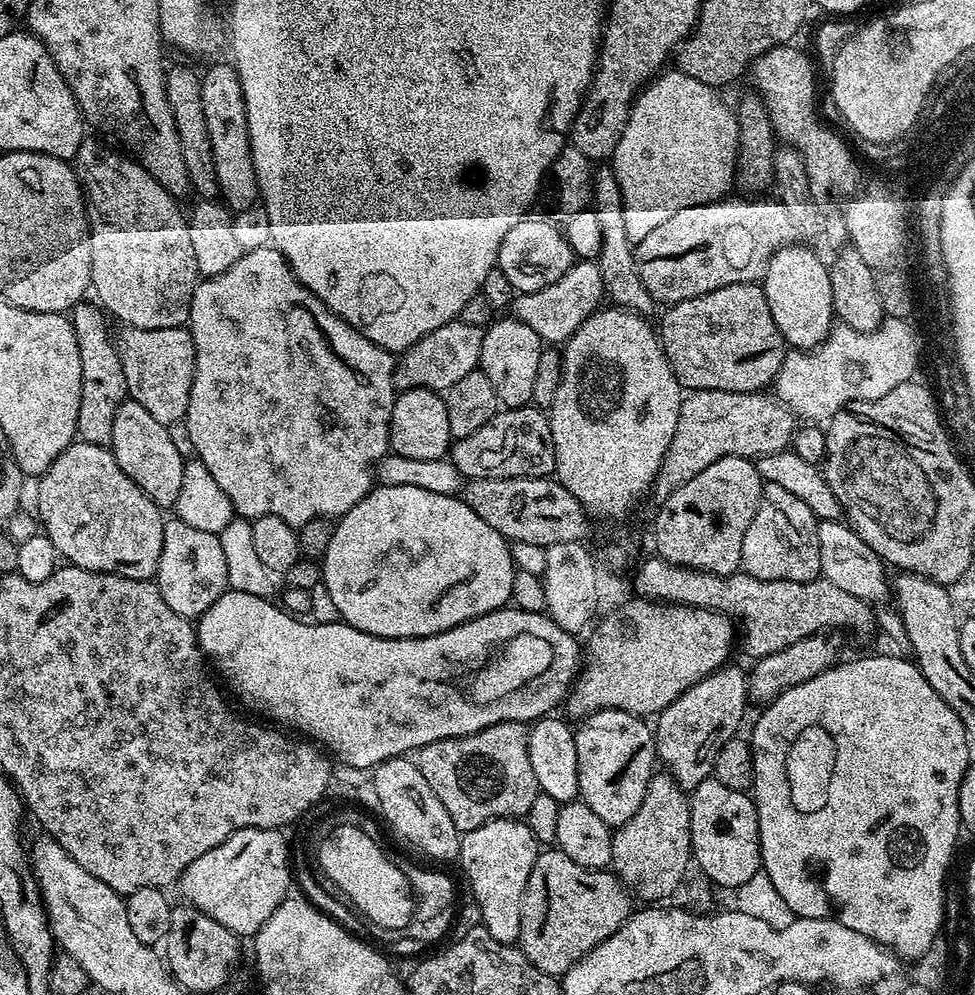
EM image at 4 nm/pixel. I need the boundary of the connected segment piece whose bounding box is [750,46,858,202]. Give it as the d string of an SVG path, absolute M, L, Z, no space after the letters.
M781 46L771 48L752 61L750 65L750 76L760 80L758 95L763 100L768 117L772 120L772 130L785 145L795 148L805 164L806 178L809 179L809 190L813 199L817 202L832 200L835 196L848 198L857 191L856 186L856 160L852 157L852 152L816 117L816 72L812 69L812 64L808 61L808 56L804 52L799 52L793 46Z

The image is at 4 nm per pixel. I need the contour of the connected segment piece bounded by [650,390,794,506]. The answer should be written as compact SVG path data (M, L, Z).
M689 391L680 401L678 426L674 426L674 438L662 458L662 466L658 466L656 480L650 489L650 500L656 506L664 504L678 486L686 486L694 474L702 474L706 466L714 466L718 458L759 458L783 452L791 445L793 431L792 413L767 391Z

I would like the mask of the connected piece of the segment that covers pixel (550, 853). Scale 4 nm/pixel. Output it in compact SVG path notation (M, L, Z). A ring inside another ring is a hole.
M549 847L537 856L534 870L530 870L530 878L526 882L518 947L531 964L538 966L538 970L557 978L563 977L564 973L570 971L586 954L590 954L594 946L606 942L610 934L617 932L627 922L634 912L632 900L634 901L633 893L625 889L615 872L578 866L578 862L560 851L559 847Z

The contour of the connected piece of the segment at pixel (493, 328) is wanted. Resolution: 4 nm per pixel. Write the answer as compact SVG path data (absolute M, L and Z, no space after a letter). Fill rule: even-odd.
M515 318L508 320L493 319L484 329L482 338L482 354L479 371L490 378L494 385L494 394L504 408L523 408L532 404L534 394L534 378L537 377L538 358L542 342L526 322Z

